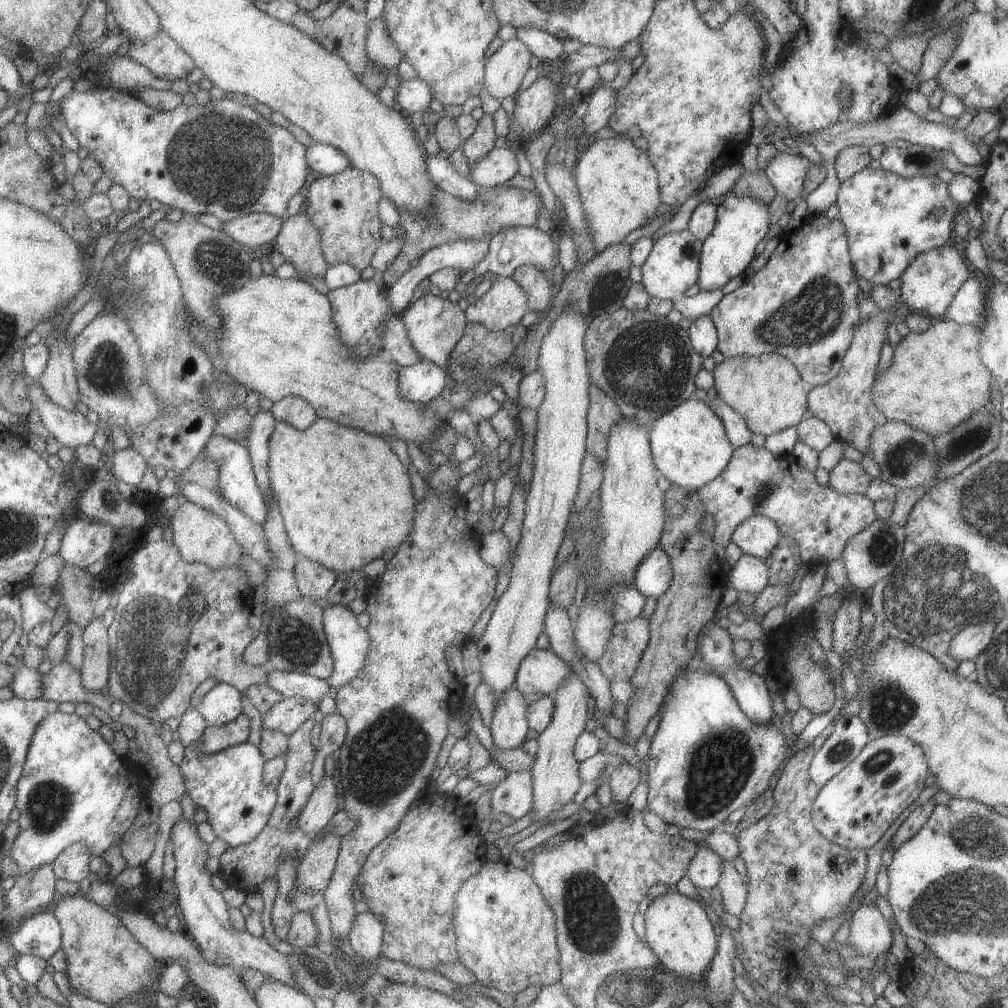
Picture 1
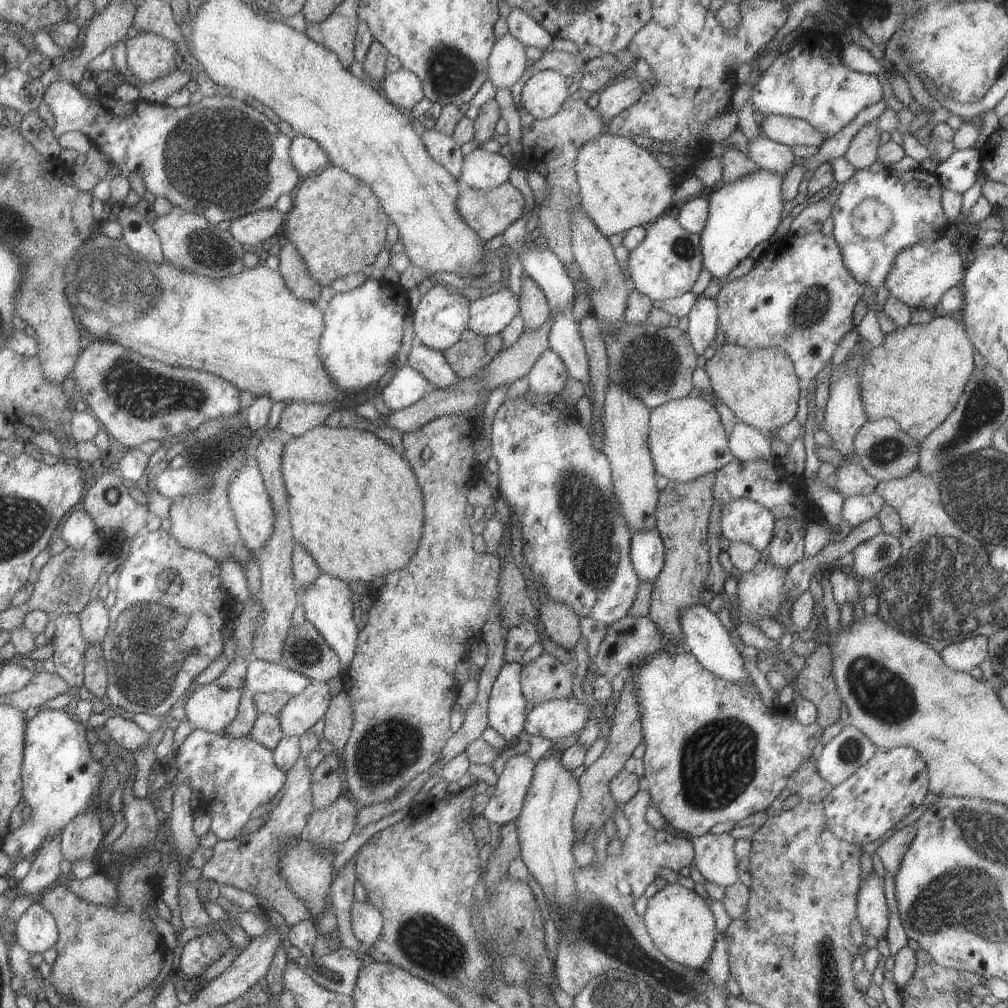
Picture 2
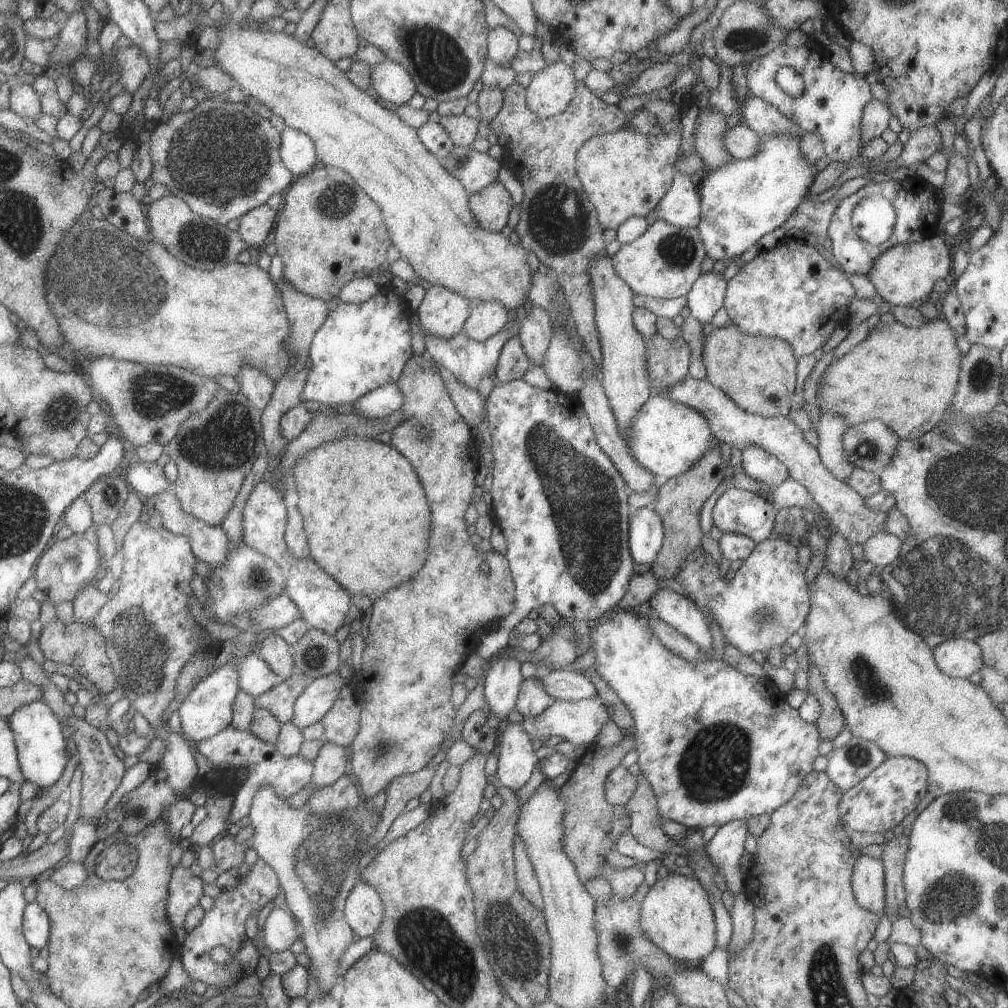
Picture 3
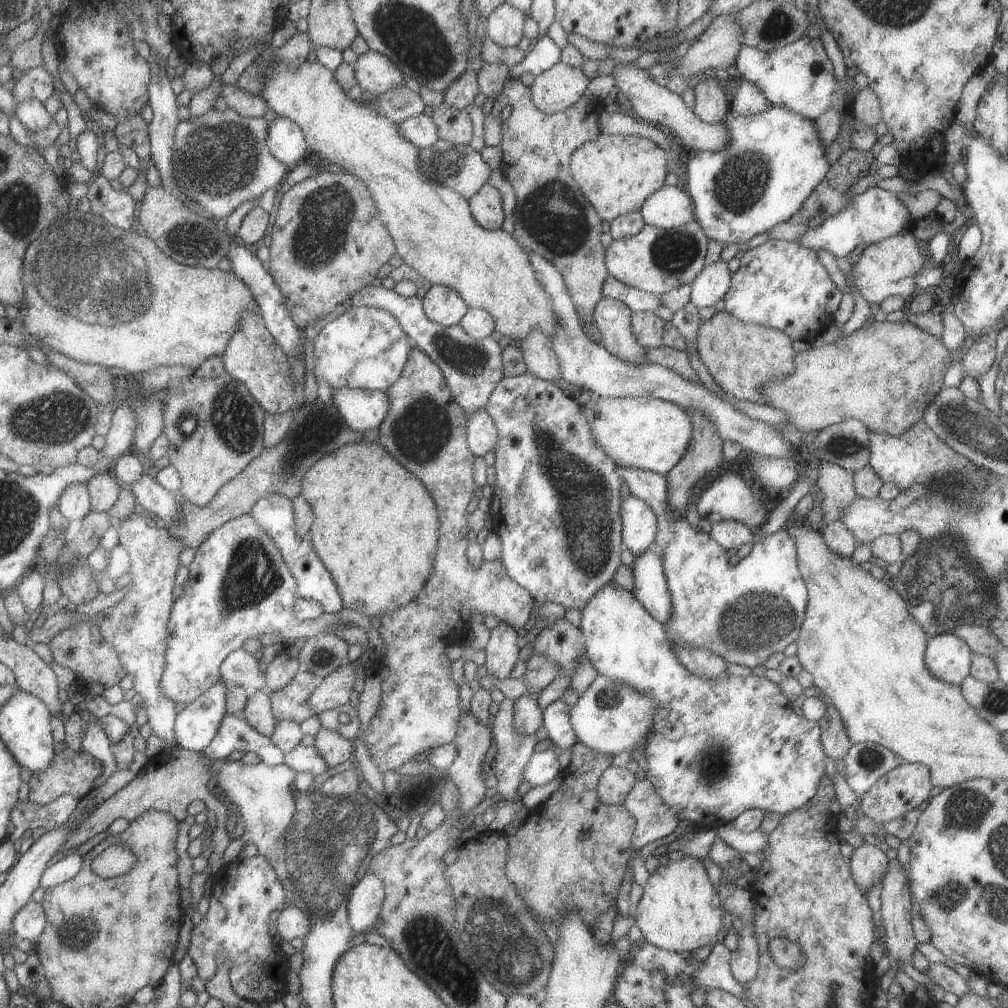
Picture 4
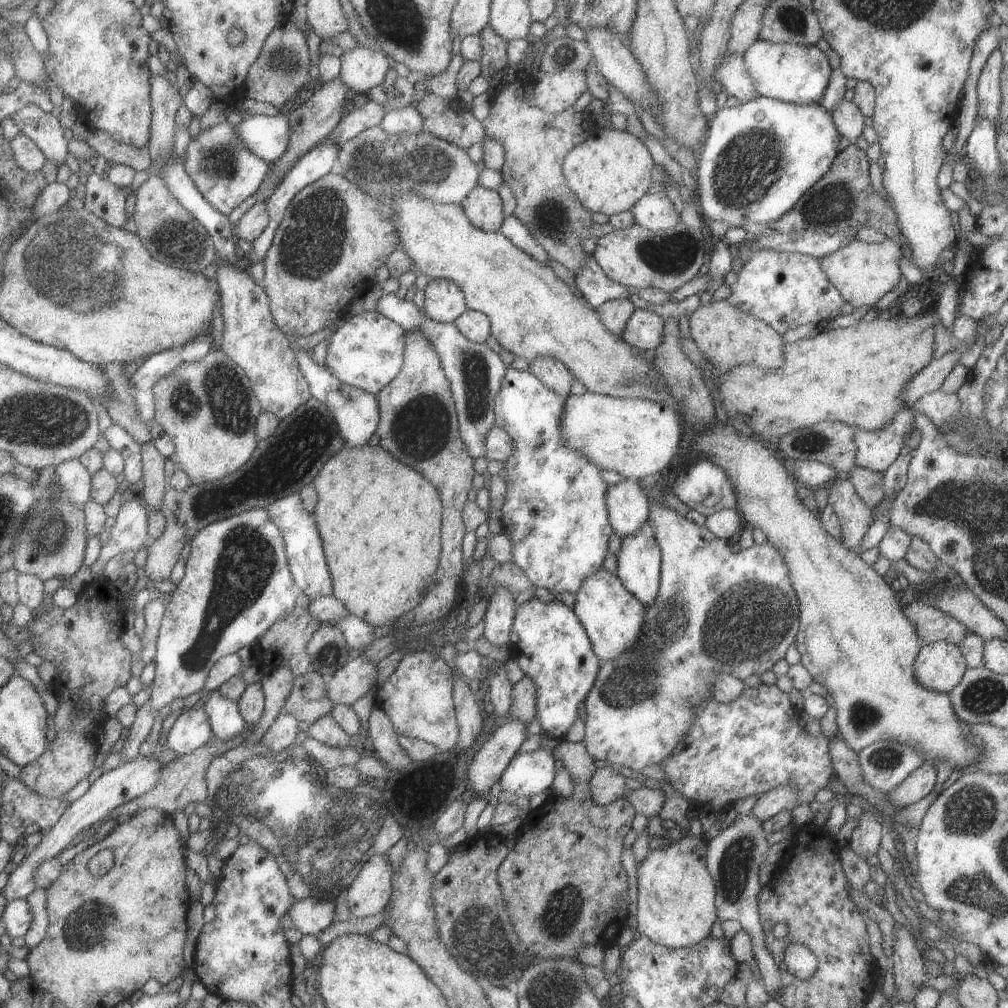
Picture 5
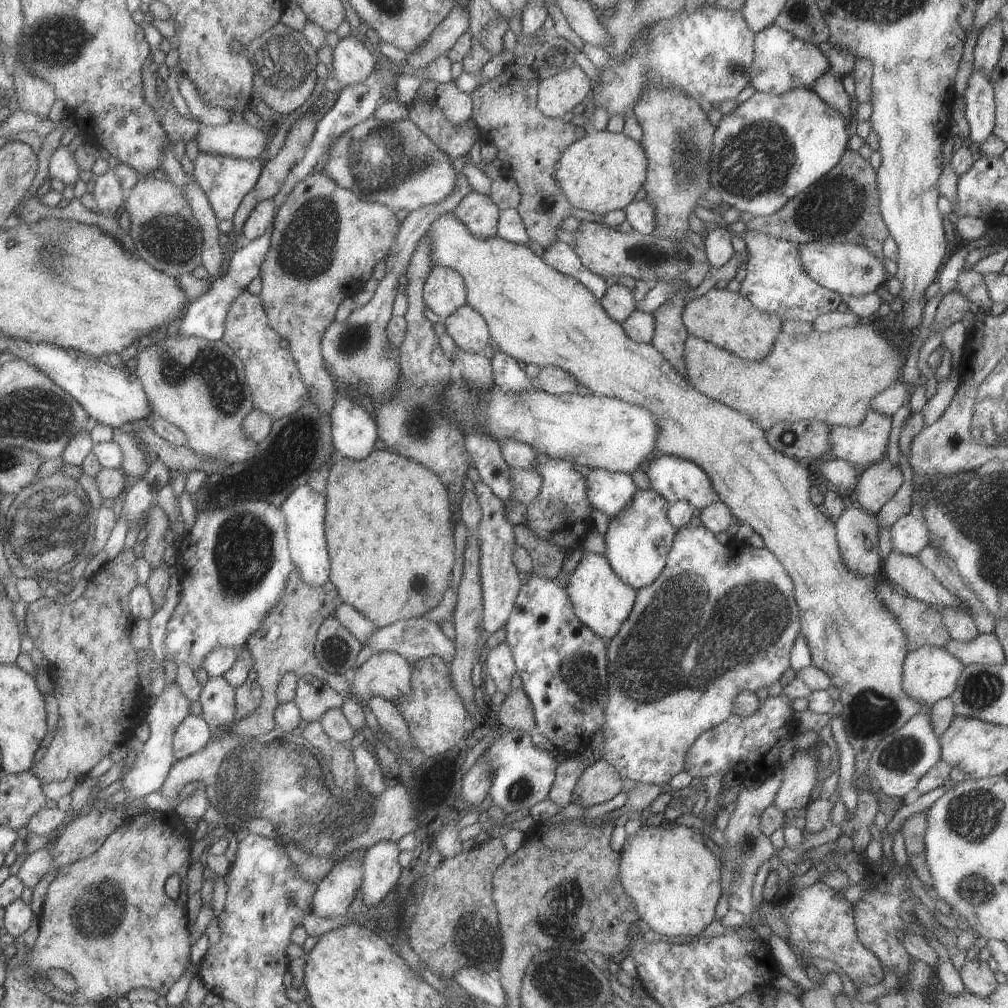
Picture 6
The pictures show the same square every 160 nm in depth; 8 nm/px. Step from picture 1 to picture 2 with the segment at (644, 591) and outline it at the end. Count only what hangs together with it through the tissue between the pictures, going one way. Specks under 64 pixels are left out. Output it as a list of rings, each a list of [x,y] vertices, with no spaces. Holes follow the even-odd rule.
[[[653,526],[635,531],[630,538],[630,561],[640,581],[652,580],[664,561],[664,544]]]

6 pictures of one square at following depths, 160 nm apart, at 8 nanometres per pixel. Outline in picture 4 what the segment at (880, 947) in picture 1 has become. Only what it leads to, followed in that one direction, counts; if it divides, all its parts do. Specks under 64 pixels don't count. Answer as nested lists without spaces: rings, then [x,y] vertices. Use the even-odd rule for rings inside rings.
[[[864,842],[854,848],[849,859],[851,880],[859,888],[859,892],[867,896],[872,887],[880,882],[881,876],[888,868],[886,854],[878,846]]]

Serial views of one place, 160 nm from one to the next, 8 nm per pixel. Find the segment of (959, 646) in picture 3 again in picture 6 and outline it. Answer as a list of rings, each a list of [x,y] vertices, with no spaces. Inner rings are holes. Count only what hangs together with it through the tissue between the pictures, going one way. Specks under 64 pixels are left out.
[[[924,645],[916,650],[910,650],[903,660],[901,680],[903,692],[923,706],[932,706],[938,700],[951,695],[963,668],[964,665],[955,656],[951,656],[944,647]]]

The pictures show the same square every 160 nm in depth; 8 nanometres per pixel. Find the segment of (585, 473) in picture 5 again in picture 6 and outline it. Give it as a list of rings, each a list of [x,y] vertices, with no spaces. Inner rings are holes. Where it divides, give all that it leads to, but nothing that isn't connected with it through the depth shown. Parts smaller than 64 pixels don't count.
[[[495,348],[493,358],[490,360],[493,374],[493,385],[501,388],[503,392],[521,394],[531,392],[535,386],[535,380],[531,379],[524,370],[519,368],[515,358],[507,356]],[[536,452],[537,468],[535,472],[541,478],[539,493],[535,498],[525,505],[526,522],[525,528],[538,540],[551,542],[558,549],[568,550],[580,549],[584,551],[583,544],[587,532],[591,530],[592,520],[590,513],[593,508],[587,500],[587,486],[585,478],[577,472],[571,462],[551,458]]]

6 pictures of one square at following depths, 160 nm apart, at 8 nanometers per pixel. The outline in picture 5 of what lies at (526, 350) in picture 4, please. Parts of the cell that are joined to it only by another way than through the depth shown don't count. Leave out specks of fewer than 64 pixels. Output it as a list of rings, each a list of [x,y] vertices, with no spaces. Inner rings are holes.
[[[539,356],[528,361],[529,373],[543,382],[546,388],[555,394],[567,398],[574,377],[565,364],[558,362],[553,356]]]

